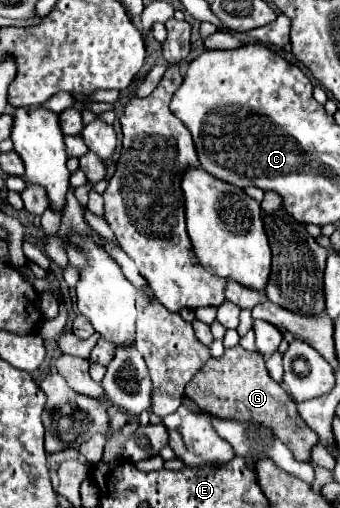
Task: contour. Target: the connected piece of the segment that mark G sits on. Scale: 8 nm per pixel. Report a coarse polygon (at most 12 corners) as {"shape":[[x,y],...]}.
{"shape":[[260,354],[210,358],[186,396],[216,418],[256,422],[310,462],[318,434]]}

